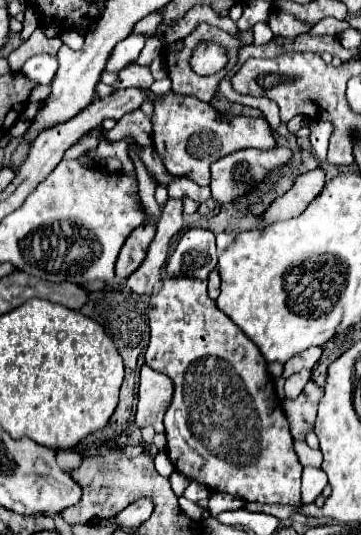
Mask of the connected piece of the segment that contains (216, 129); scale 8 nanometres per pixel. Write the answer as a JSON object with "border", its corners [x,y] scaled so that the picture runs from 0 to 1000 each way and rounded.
{"border":[[[463,172],[457,183],[429,191],[424,269],[452,295],[457,314],[479,329],[529,329],[551,348],[579,344],[579,314],[596,299],[673,277],[751,280],[767,273],[751,239],[729,221],[651,217],[634,228],[612,228],[596,221],[584,194],[568,194],[535,179],[496,179],[485,172]]]}

